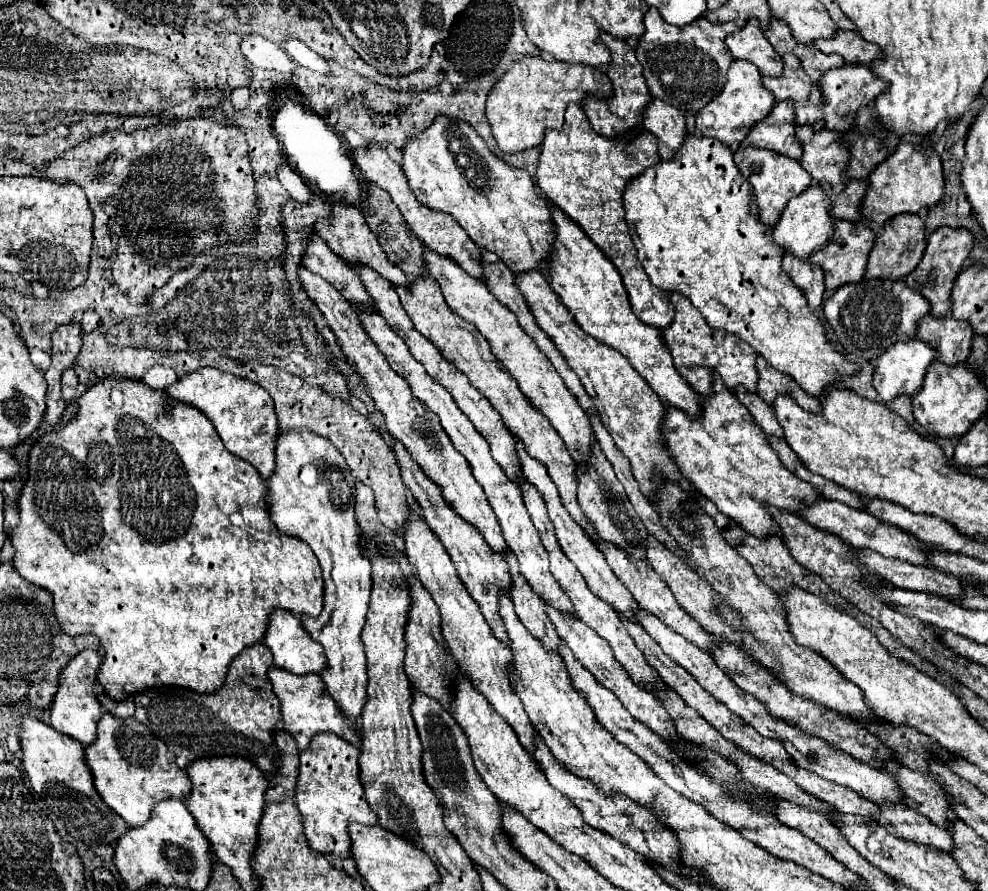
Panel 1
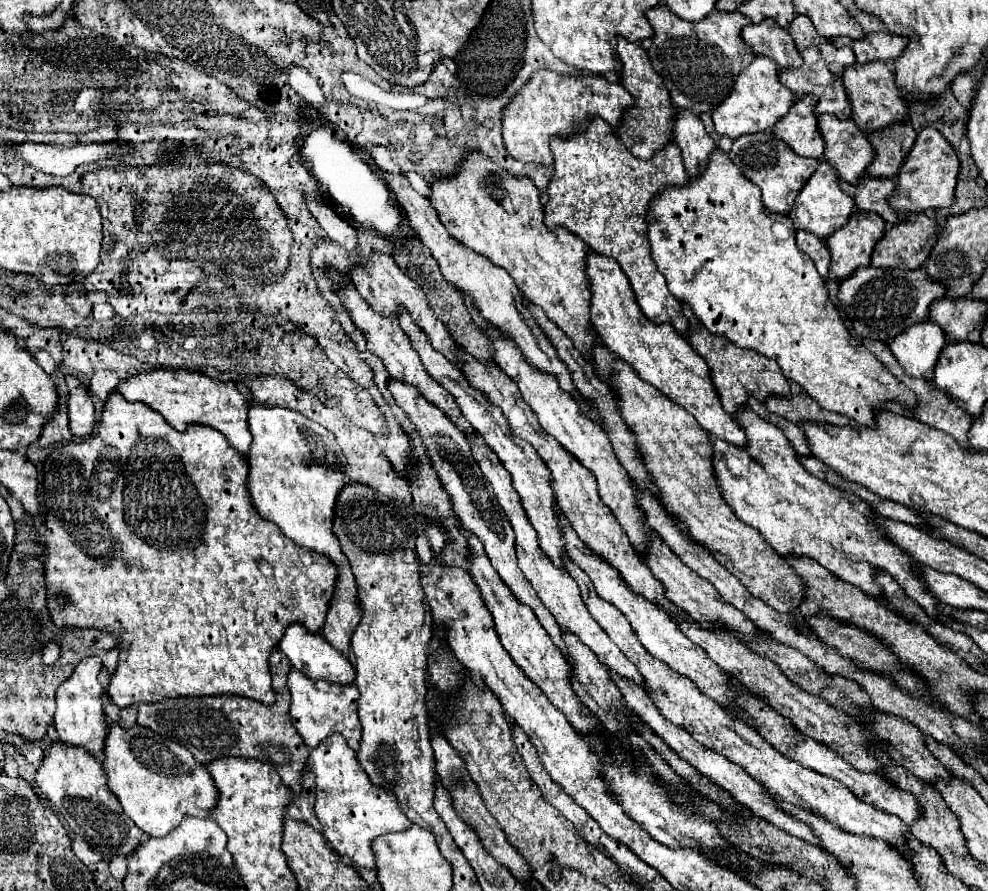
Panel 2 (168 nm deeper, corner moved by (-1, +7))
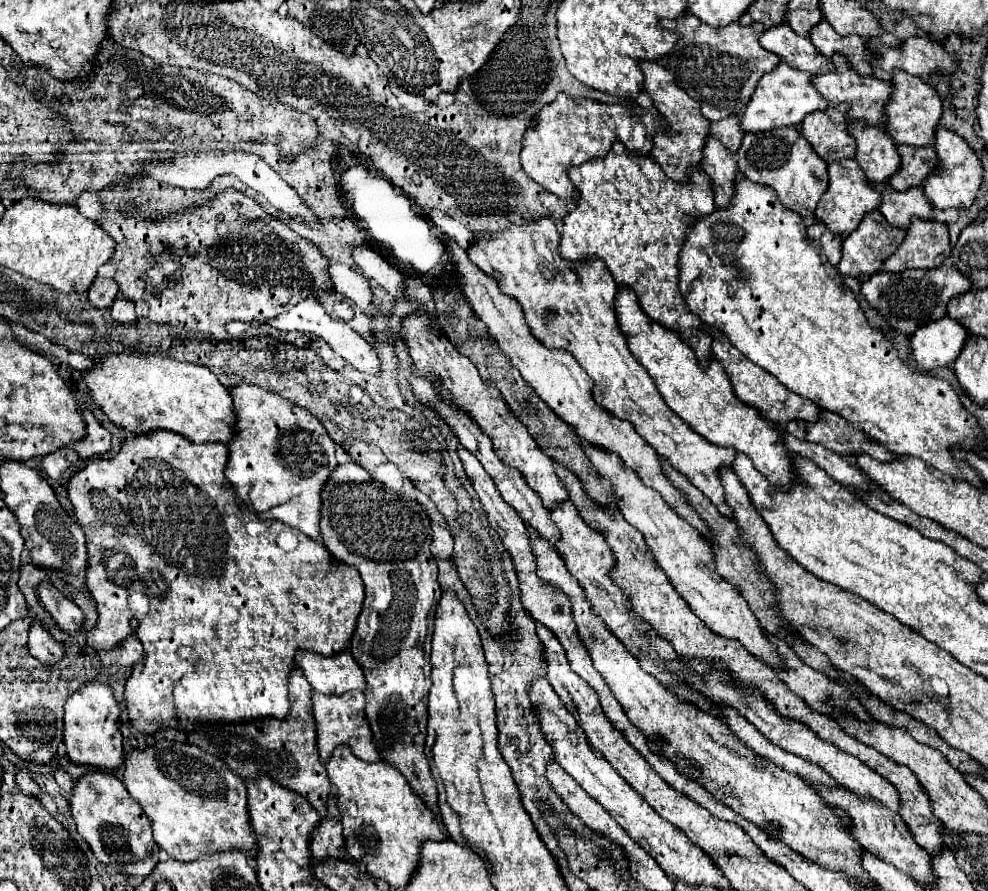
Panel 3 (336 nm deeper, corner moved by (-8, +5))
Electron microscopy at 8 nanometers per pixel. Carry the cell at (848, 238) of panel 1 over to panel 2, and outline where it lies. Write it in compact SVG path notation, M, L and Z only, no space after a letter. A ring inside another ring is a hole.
M853 212L849 222L827 238L831 252L831 272L835 278L845 280L859 266L871 264L875 244L885 236L885 220L873 212Z

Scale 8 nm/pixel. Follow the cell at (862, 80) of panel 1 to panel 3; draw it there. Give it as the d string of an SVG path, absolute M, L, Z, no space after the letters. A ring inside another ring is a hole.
M894 70L894 76L890 80L892 92L890 98L884 104L884 132L896 142L896 144L910 144L910 146L928 146L934 142L936 124L942 114L942 100L922 78L912 76L904 70Z

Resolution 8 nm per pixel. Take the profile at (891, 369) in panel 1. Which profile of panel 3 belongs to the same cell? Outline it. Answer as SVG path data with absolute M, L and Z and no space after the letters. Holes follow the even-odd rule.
M948 316L926 326L920 326L910 336L910 360L918 370L928 372L942 366L952 366L962 346L968 338L968 332L952 322Z

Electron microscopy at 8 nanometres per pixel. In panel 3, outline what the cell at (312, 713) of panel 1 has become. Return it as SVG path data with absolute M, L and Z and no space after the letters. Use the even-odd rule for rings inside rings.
M312 692L312 716L316 720L316 746L320 760L326 762L332 750L338 744L348 744L356 758L364 762L376 762L376 750L372 746L372 730L364 718L364 694L362 692L346 692L342 696L326 696L320 692Z

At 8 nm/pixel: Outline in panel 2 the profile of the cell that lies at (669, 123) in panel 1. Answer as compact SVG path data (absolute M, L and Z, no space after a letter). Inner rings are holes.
M681 110L675 122L677 122L673 126L675 144L681 148L689 176L697 178L707 168L709 156L717 146L715 146L713 138L705 132L701 118L695 116L693 112Z

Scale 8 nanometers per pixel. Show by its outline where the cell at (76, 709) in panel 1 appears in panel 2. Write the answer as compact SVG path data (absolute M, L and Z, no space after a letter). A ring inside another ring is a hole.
M89 656L79 662L73 676L65 680L57 688L57 712L55 712L55 730L59 734L59 740L77 748L85 748L91 756L99 756L105 746L105 736L109 732L109 724L105 720L103 712L103 688L99 684L99 672L101 672L101 660L95 656Z

